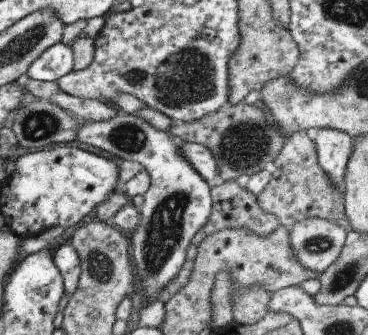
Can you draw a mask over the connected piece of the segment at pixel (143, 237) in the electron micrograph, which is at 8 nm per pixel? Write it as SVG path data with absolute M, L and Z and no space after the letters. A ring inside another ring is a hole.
M120 111L114 118L103 122L86 122L79 117L78 120L81 122L75 126L78 141L94 146L102 152L108 152L120 160L136 162L149 174L150 187L143 195L144 204L138 209L141 220L130 235L130 252L136 262L138 273L136 283L140 282L140 285L144 286L144 302L156 301L159 291L179 274L185 262L188 246L195 235L207 224L213 204L211 190L204 178L181 153L181 140L172 136L170 132L154 129L146 120Z

